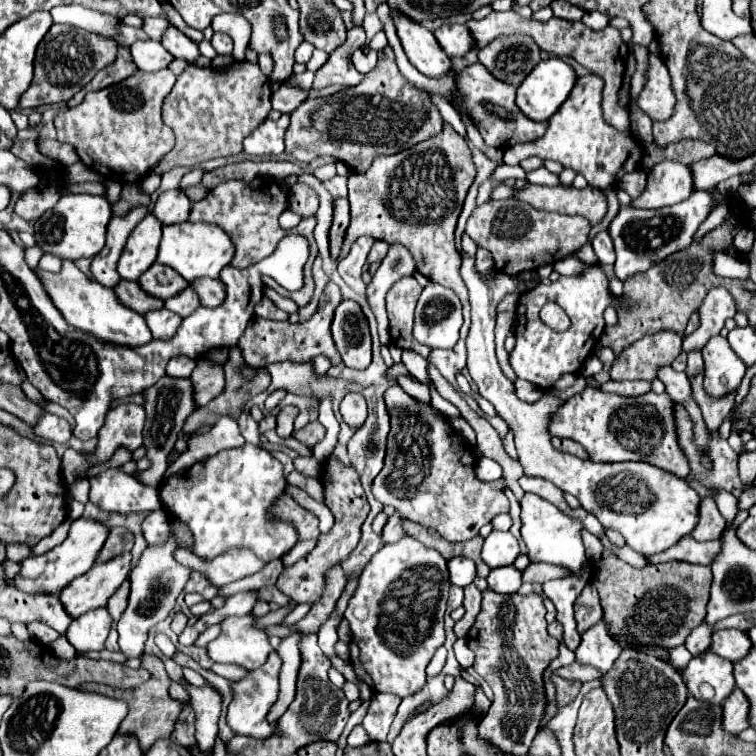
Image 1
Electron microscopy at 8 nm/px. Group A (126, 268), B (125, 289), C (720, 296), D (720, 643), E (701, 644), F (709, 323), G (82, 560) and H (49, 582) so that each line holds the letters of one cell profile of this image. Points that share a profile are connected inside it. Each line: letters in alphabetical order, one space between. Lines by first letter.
A
B
C F
D
E
G H

